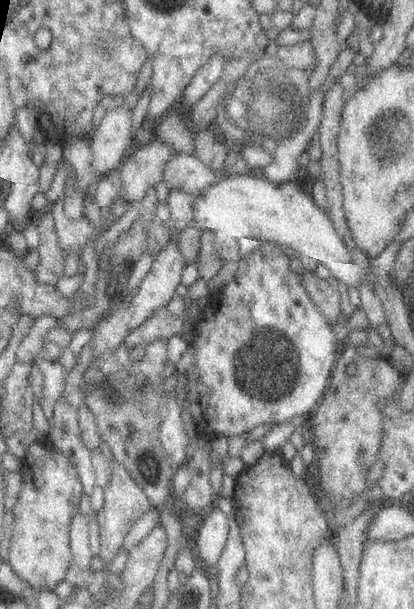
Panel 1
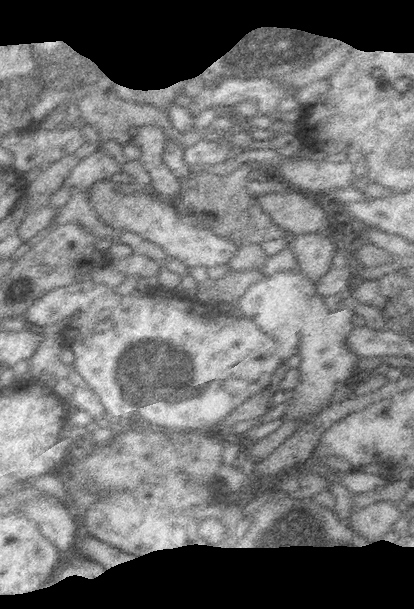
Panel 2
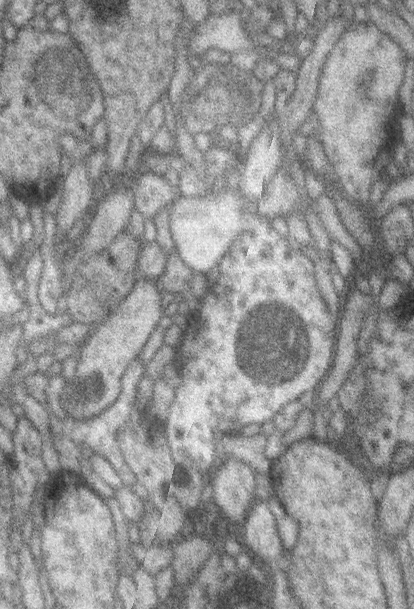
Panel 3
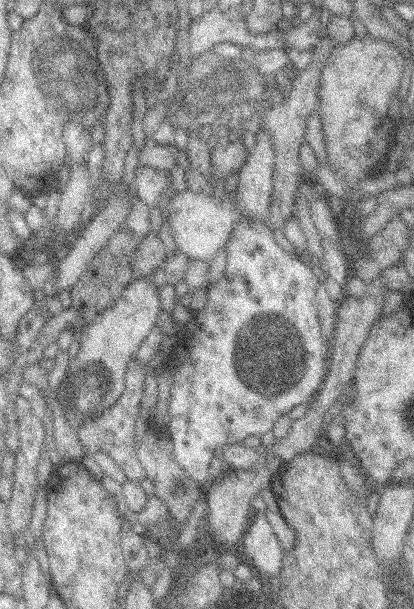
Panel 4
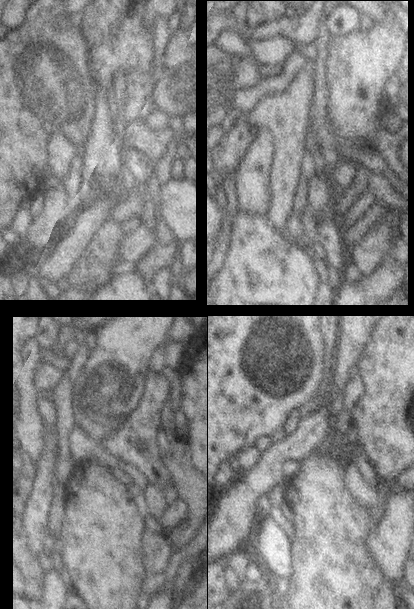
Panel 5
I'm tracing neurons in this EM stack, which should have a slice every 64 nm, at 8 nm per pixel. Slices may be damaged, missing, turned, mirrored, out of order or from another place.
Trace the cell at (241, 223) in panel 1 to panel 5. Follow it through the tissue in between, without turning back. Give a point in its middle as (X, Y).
(188, 211)

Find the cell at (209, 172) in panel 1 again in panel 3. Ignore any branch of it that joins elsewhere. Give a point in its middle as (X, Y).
(150, 191)

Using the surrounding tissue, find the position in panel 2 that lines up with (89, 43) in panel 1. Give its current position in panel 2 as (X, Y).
(413, 129)

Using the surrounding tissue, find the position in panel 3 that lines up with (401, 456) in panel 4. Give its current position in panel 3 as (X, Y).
(404, 447)

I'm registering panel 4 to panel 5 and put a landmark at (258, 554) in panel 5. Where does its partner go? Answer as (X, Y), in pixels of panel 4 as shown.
(251, 556)

